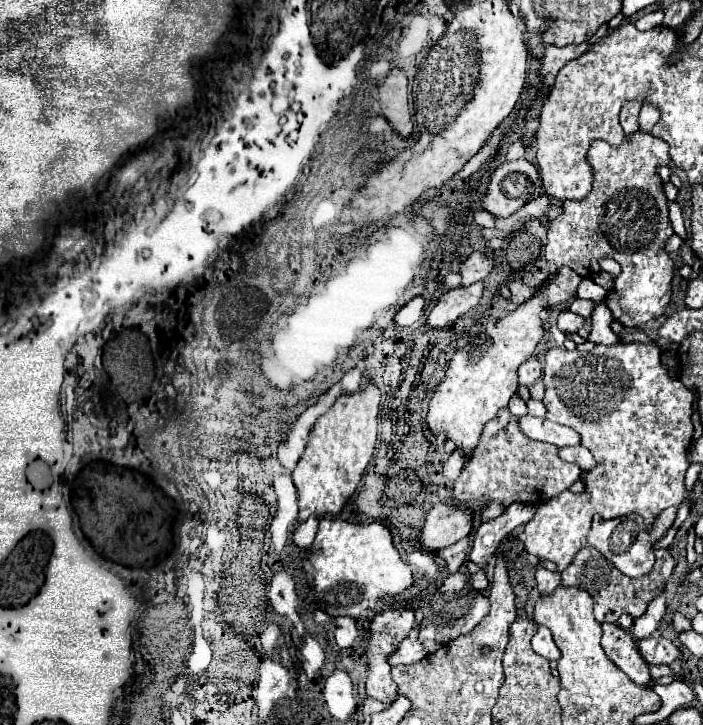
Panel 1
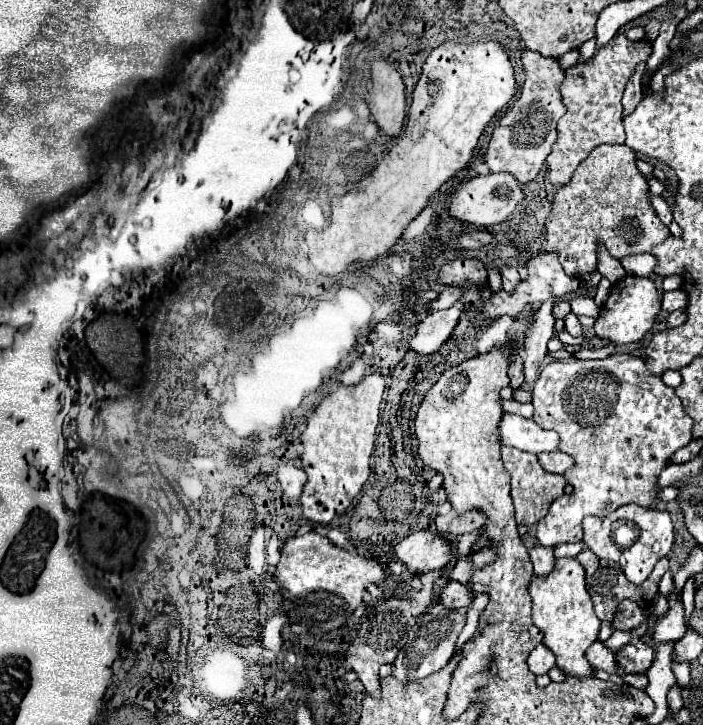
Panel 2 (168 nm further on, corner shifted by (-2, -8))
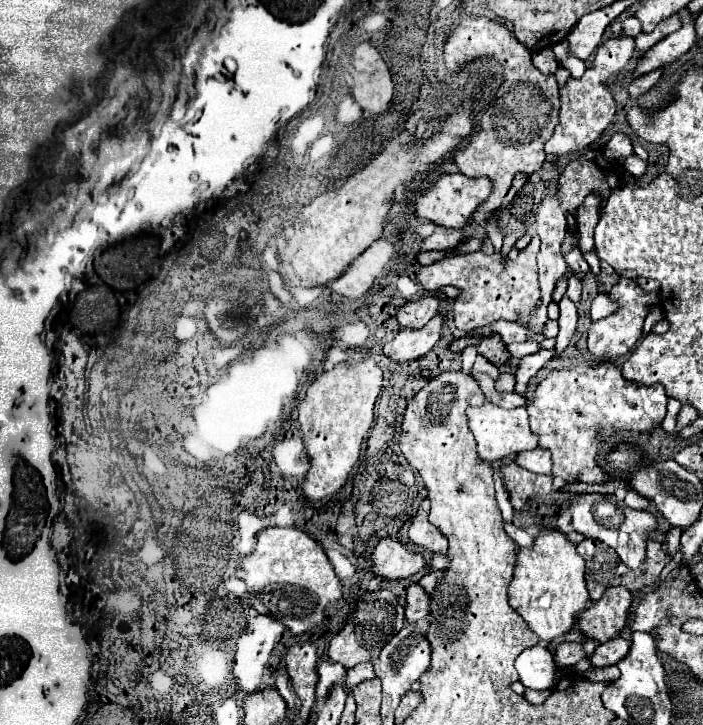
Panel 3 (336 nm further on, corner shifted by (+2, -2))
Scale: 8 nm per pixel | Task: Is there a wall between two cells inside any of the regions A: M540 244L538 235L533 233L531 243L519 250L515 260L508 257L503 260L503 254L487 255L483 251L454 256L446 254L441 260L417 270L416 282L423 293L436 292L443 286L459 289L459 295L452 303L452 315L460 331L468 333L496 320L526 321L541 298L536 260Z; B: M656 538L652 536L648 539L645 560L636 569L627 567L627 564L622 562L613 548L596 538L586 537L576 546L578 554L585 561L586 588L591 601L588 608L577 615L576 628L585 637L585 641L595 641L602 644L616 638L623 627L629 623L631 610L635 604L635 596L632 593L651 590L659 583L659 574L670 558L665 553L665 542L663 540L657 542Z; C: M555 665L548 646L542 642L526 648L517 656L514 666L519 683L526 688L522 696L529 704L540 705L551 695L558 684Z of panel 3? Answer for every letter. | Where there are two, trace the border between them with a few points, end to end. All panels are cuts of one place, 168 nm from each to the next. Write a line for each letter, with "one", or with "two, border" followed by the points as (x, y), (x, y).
A: one
B: two, border (632, 592), (624, 586), (613, 585), (598, 599), (591, 602)
C: two, border (526, 688), (539, 690), (545, 690), (548, 687), (553, 688)

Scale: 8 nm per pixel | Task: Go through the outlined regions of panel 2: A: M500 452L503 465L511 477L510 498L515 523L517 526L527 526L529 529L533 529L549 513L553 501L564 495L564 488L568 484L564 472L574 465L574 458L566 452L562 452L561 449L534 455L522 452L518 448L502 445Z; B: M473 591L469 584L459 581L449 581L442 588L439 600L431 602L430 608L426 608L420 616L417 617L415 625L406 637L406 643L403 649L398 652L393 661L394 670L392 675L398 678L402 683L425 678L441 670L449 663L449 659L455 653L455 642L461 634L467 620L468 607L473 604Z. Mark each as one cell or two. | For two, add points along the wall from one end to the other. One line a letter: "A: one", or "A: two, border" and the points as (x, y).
A: two, border (538, 455), (537, 461), (544, 469), (563, 475)
B: two, border (439, 600), (447, 607), (467, 608)

